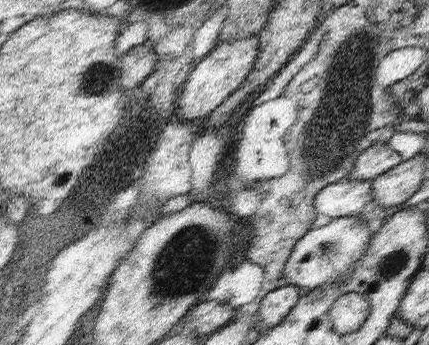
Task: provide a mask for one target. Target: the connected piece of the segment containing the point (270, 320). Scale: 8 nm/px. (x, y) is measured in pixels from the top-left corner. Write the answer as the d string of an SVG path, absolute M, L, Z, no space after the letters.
M295 285L277 287L263 297L258 316L267 326L277 326L291 312L300 298L300 288Z

